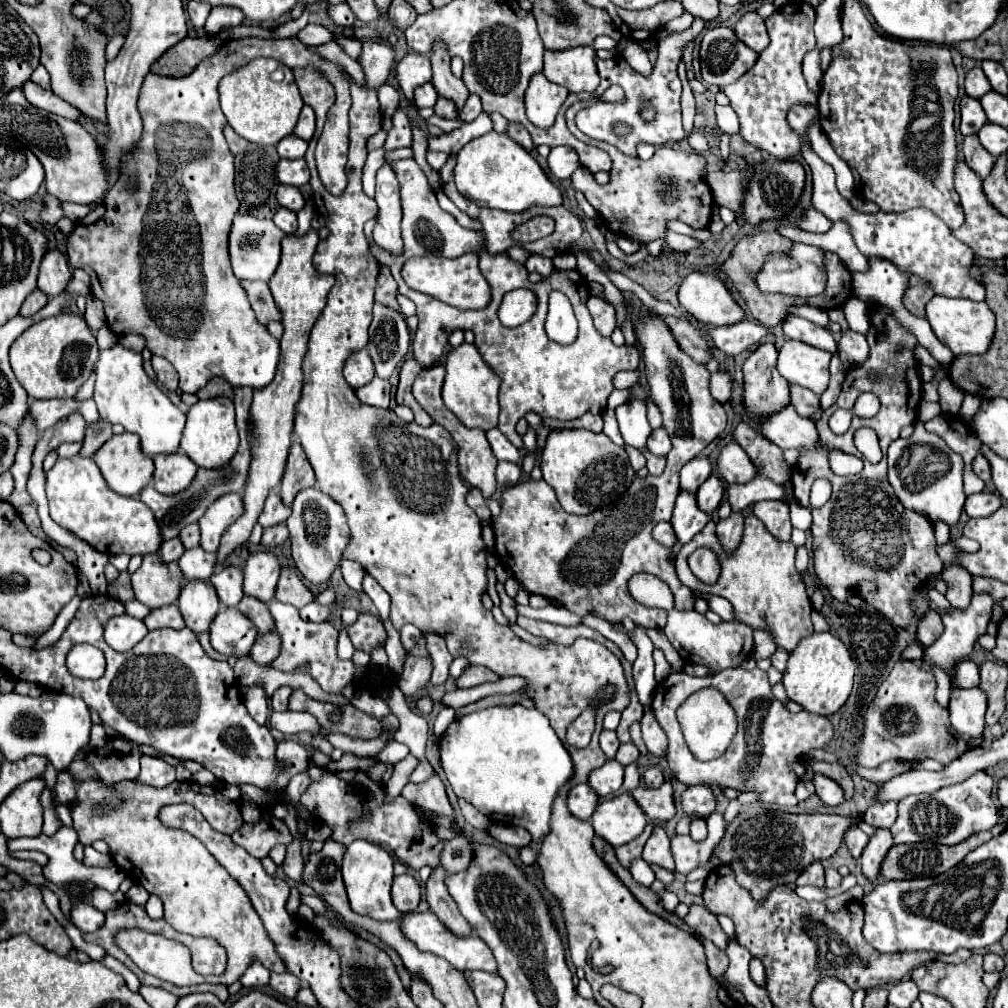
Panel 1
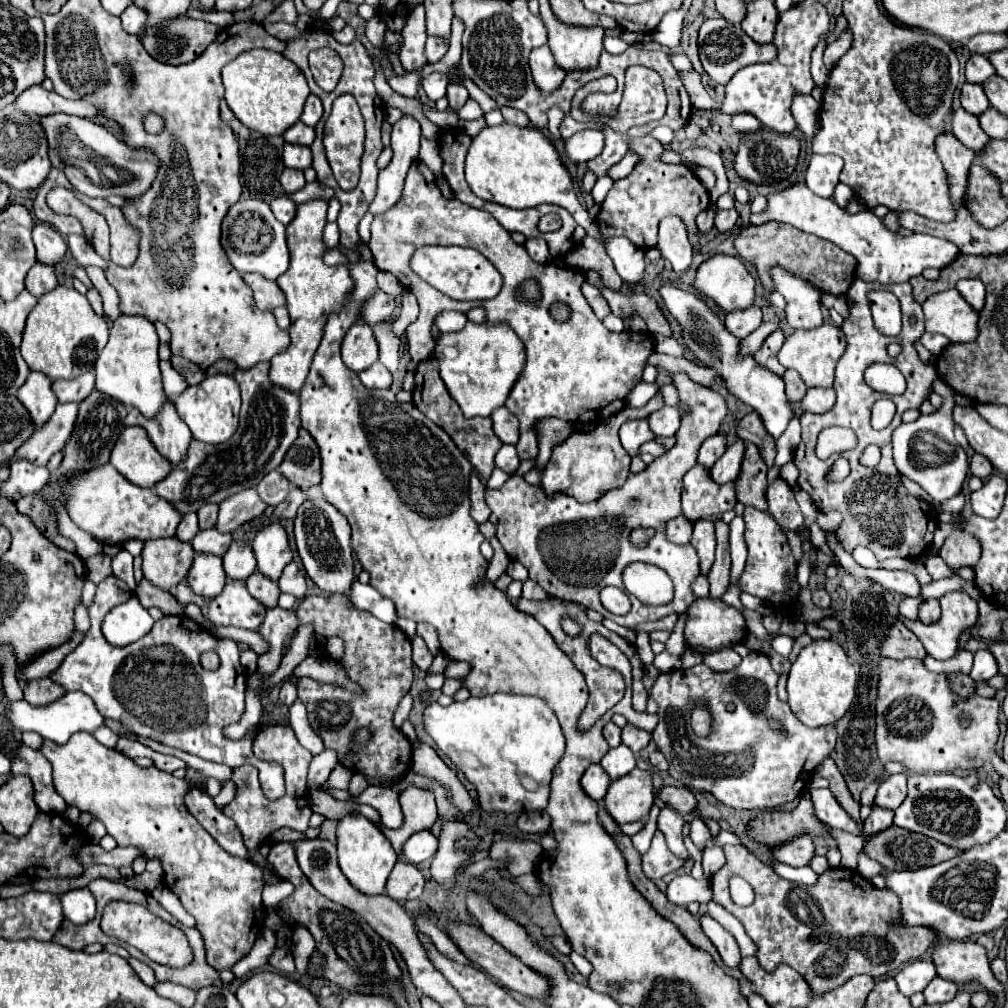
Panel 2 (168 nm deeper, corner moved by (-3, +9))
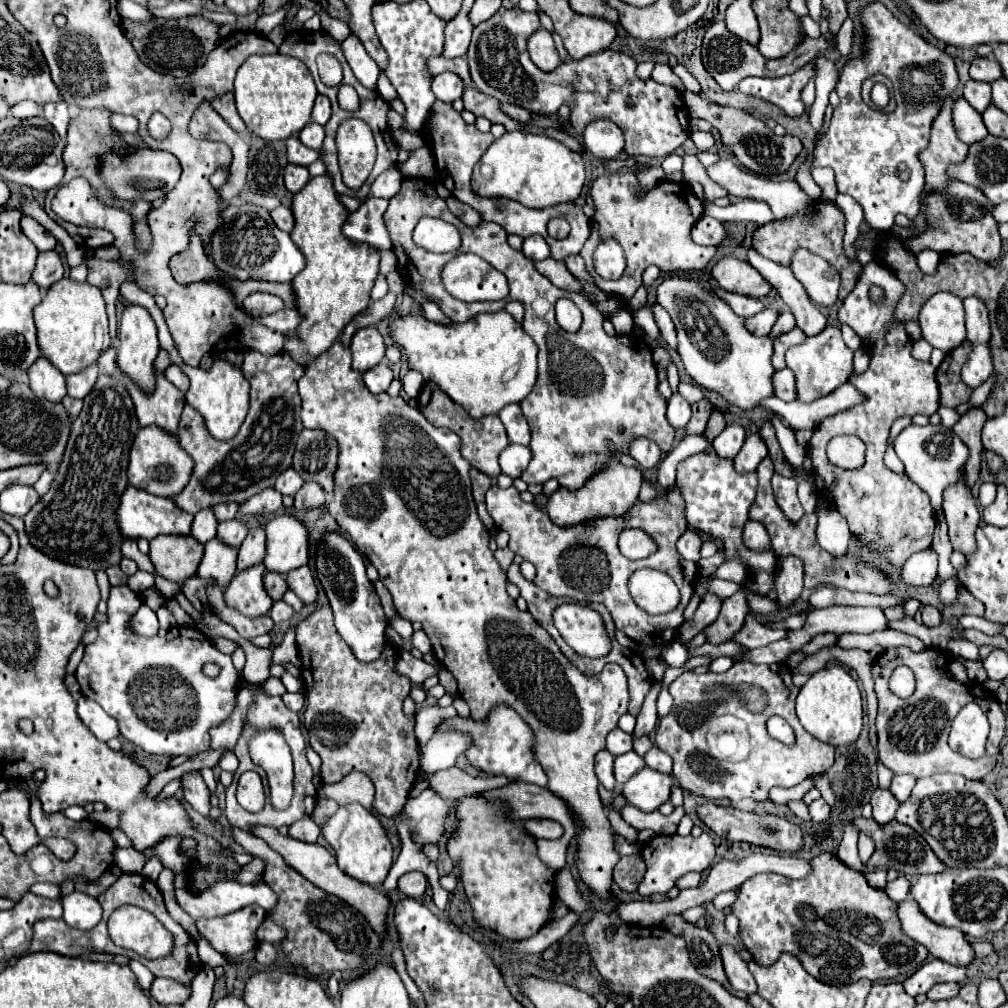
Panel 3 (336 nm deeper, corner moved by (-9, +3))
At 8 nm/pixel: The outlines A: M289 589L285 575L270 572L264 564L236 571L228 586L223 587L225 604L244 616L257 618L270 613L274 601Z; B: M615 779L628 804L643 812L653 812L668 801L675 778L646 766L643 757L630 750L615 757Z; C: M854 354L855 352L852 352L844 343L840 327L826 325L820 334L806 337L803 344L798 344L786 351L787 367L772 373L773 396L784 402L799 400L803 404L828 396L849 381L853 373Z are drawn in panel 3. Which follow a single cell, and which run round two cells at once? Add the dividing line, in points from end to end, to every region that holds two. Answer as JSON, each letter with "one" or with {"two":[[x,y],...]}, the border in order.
{"A":{"two":[[266,570],[262,576],[262,581],[265,590],[273,601]]},"B":{"two":[[645,766],[632,775],[619,786]]},"C":{"two":[[786,367],[794,376],[796,399]]}}

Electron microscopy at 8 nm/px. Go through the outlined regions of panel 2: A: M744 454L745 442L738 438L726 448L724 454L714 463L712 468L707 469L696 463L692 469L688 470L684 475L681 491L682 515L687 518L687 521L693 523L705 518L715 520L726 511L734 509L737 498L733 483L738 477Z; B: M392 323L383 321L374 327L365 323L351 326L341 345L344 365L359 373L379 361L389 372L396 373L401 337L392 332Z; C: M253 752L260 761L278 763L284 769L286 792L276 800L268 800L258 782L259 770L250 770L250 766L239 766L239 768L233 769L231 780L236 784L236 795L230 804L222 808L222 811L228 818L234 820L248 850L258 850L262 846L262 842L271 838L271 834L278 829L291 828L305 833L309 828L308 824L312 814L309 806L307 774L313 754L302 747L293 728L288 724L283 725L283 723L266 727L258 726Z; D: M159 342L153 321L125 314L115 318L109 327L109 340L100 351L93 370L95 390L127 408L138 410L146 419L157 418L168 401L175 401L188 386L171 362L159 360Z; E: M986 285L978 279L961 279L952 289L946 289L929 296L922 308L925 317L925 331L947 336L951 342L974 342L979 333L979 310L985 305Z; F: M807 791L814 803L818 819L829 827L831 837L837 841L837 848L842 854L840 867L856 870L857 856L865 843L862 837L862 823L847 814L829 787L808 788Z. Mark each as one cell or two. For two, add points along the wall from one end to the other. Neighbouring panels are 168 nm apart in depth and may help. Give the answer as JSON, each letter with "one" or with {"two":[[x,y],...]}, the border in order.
{"A":{"two":[[709,469],[709,476],[716,483],[725,484],[729,481],[732,483]]},"B":{"two":[[372,327],[372,333],[377,343],[379,360]]},"C":"one","D":{"two":[[159,360],[158,367],[163,389],[171,400]]},"E":{"two":[[955,286],[955,289],[964,300],[973,309],[978,311]]},"F":{"two":[[829,828],[836,827],[861,836]]}}

